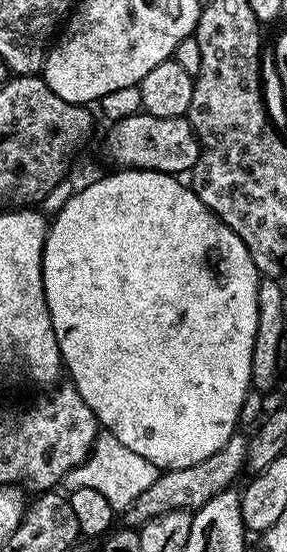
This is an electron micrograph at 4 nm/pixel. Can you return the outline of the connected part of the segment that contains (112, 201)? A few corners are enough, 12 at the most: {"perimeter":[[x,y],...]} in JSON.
{"perimeter":[[183,177],[69,204],[71,369],[161,468],[256,386],[266,281]]}

